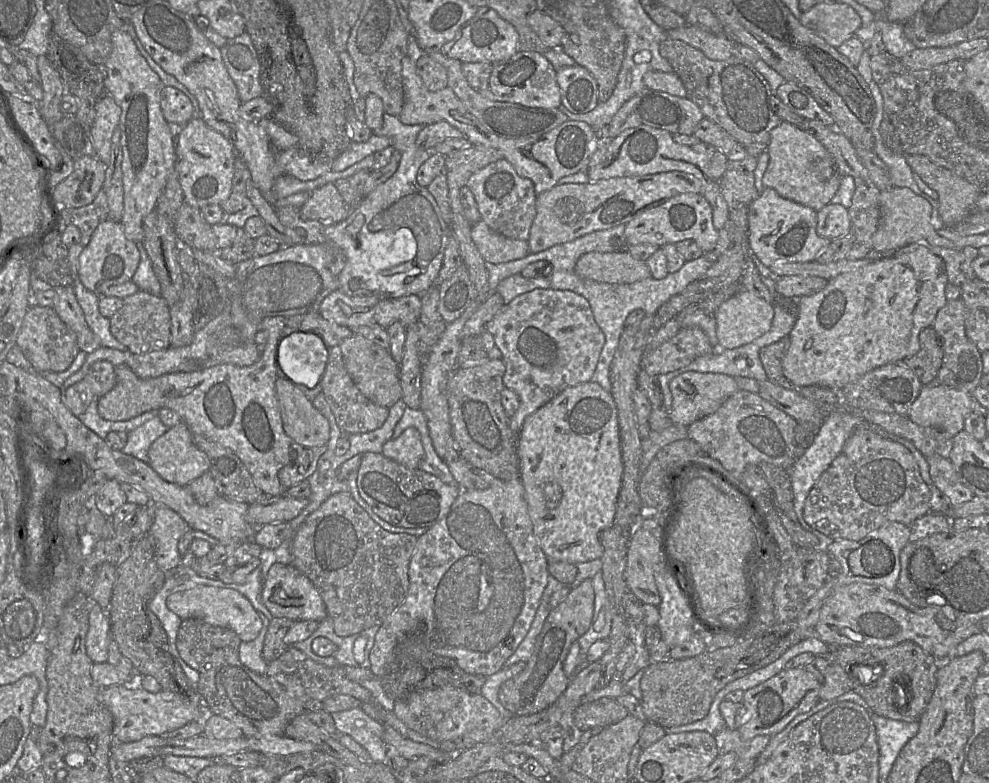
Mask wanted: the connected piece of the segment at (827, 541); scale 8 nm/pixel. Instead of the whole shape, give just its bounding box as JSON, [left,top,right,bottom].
[785,407,933,551]

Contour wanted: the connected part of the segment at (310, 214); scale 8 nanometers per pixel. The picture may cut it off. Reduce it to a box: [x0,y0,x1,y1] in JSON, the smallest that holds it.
[299,183,350,224]

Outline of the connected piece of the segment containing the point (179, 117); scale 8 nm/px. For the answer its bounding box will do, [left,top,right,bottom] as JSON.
[160,86,195,127]

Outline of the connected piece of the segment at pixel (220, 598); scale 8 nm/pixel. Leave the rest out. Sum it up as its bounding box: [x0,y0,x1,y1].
[166,585,262,642]

